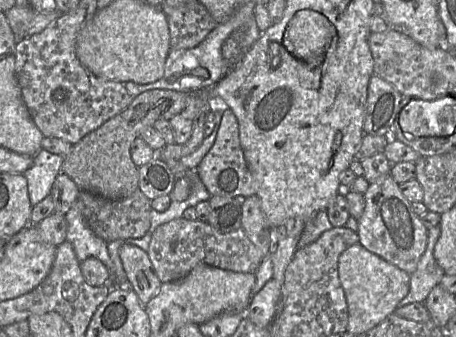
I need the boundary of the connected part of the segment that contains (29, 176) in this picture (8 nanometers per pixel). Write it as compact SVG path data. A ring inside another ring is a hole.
M41 148L33 157L33 165L23 174L28 182L32 206L51 194L56 177L62 172L64 157Z

